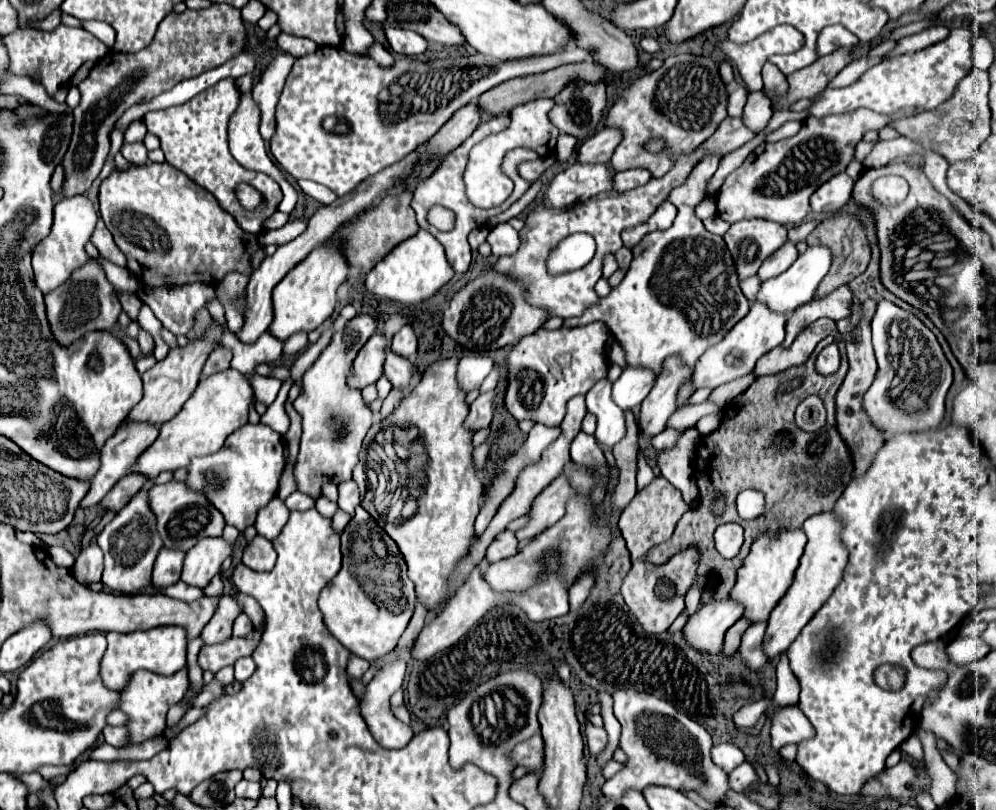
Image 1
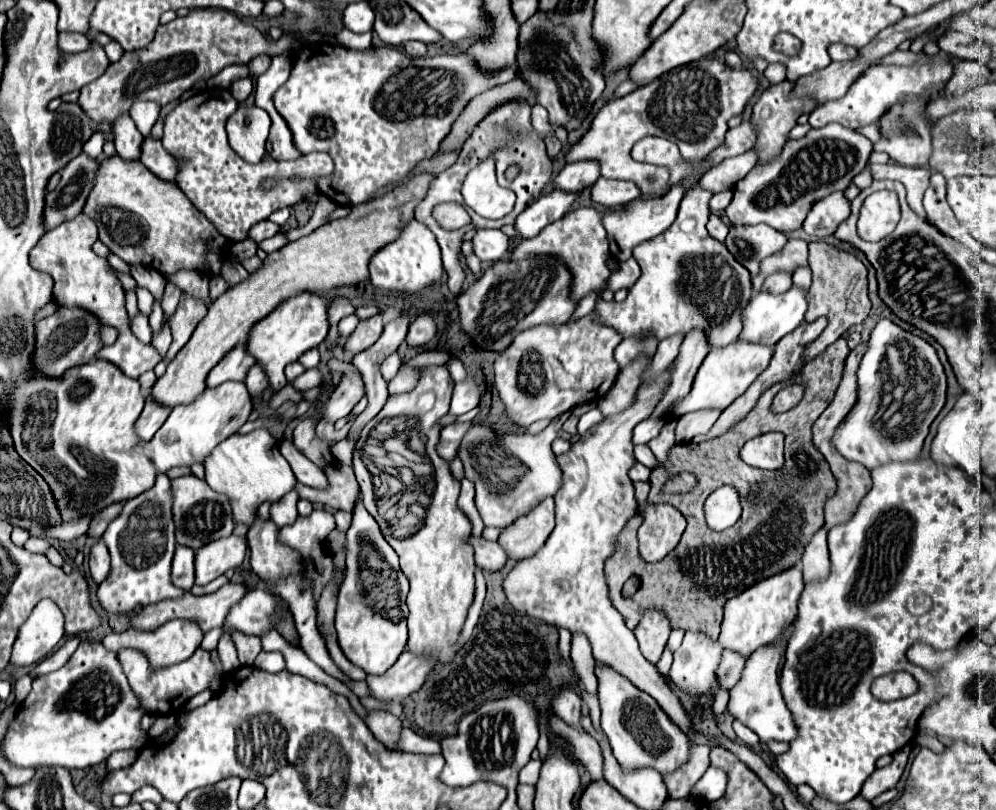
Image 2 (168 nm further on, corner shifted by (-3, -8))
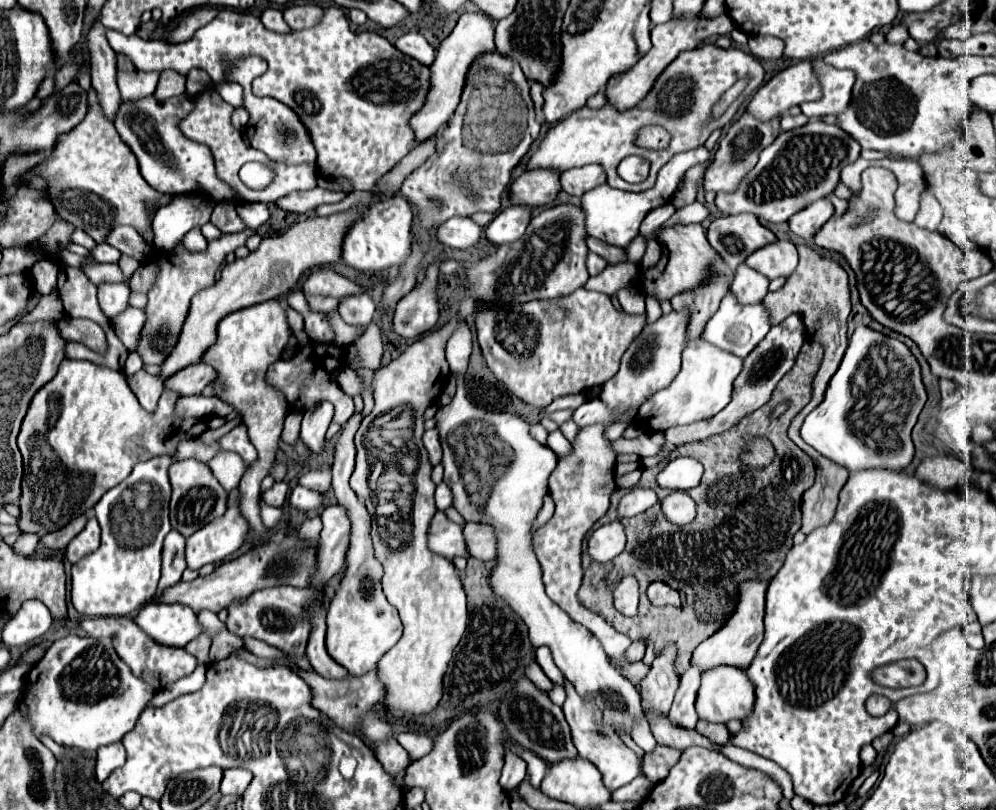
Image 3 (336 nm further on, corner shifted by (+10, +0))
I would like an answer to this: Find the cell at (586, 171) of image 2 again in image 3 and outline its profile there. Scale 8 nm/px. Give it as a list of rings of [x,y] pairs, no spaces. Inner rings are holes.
[[[531,170],[523,172],[511,186],[509,202],[513,206],[553,206],[561,190],[559,172],[553,170]]]

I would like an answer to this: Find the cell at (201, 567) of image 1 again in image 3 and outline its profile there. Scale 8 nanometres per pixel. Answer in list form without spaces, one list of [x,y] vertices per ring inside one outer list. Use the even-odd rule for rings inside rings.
[[[235,488],[229,494],[225,514],[187,538],[187,566],[197,570],[203,564],[223,562],[241,548],[247,532],[249,524],[239,510],[239,490]]]

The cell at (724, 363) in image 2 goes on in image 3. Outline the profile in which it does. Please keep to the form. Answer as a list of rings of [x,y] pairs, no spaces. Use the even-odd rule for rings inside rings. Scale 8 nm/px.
[[[689,340],[687,348],[683,350],[683,366],[681,372],[675,376],[669,388],[655,392],[649,396],[637,414],[637,424],[647,430],[647,424],[653,432],[665,432],[665,428],[691,424],[697,420],[705,420],[715,416],[719,410],[723,410],[731,400],[733,380],[743,368],[743,360],[721,352],[719,348],[713,348],[711,344],[705,344],[705,340]]]

